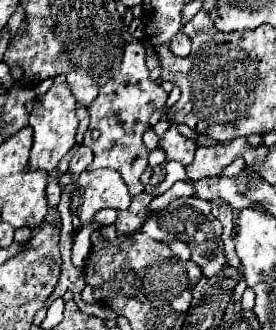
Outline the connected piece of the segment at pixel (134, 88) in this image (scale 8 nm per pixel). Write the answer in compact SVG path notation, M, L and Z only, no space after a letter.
M132 39L124 47L124 57L120 71L100 89L98 97L88 105L90 113L90 127L84 133L84 145L88 145L94 153L94 161L90 163L88 171L96 169L114 169L122 175L124 183L128 185L130 195L138 195L144 191L140 183L142 171L148 167L150 151L142 143L142 133L150 127L150 115L156 111L164 111L168 93L148 79L146 69L146 49L138 39Z

